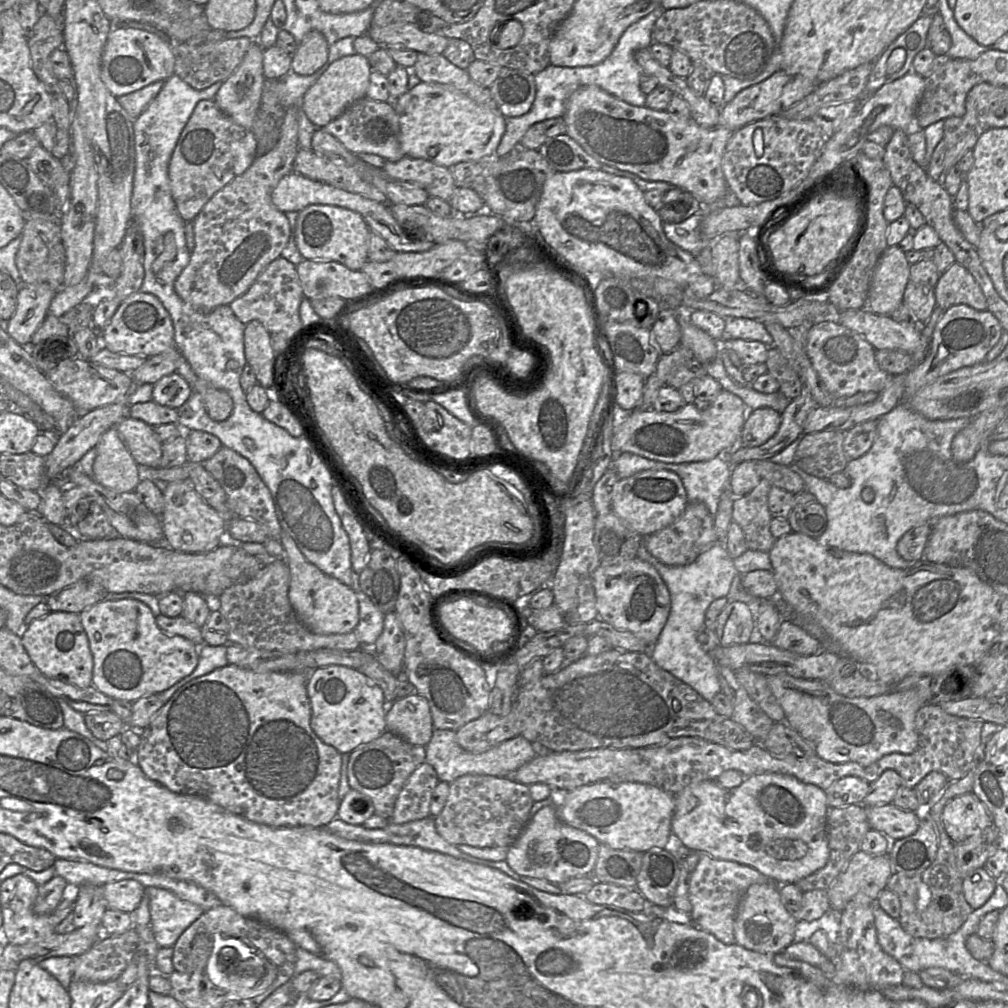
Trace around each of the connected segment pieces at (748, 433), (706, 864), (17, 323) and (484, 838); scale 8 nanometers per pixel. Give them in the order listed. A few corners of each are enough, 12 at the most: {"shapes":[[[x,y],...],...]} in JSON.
{"shapes":[[[772,408],[747,409],[738,445],[756,447],[779,429]],[[699,853],[688,877],[694,925],[735,943],[754,868]],[[23,285],[7,334],[24,347],[48,314],[55,291]],[[463,775],[435,828],[452,845],[508,848],[529,786]]]}

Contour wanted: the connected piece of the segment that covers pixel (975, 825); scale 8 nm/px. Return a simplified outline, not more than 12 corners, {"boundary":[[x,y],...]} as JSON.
{"boundary":[[972,792],[943,808],[943,827],[955,844],[992,823]]}

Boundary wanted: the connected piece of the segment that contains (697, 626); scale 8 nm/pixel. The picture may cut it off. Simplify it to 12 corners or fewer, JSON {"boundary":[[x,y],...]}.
{"boundary":[[717,542],[692,563],[648,552],[670,594],[670,613],[649,649],[660,668],[710,702],[718,664],[697,636],[709,605],[738,574]]}

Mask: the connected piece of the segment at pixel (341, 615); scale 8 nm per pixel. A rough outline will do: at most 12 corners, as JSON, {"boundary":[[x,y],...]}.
{"boundary":[[283,530],[289,600],[317,634],[352,632],[355,591],[311,564]]}

